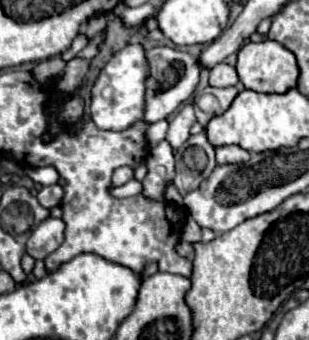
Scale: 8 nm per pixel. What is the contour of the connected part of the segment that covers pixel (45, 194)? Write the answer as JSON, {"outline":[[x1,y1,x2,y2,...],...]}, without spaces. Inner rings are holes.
{"outline":[[59,184,45,186,45,188,41,188,41,190,37,192,35,198,37,198,37,200,41,202,41,206,45,206,45,208,59,206,59,204,61,204,61,198,63,198,63,188,61,188]]}

